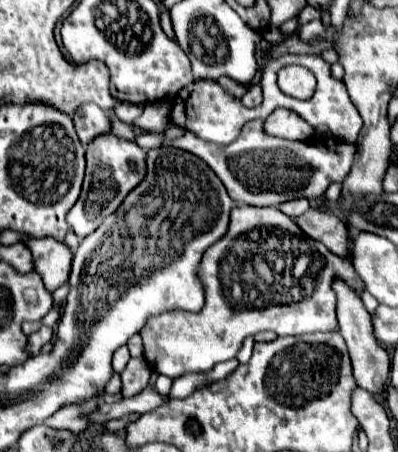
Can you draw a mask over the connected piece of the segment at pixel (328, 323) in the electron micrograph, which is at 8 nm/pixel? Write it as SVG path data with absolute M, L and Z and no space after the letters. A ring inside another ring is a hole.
M239 205L231 211L231 223L227 233L205 251L199 263L199 281L203 283L205 291L203 309L199 313L175 309L157 317L149 317L149 321L141 329L145 359L155 371L167 377L179 377L183 373L205 373L211 371L217 363L233 359L243 339L259 331L273 331L279 337L315 331L335 331L337 297L331 287L335 279L343 279L359 295L365 289L363 279L355 273L353 263L349 259L335 257L325 245L317 245L309 235L301 233L293 219L289 219L285 213L279 213L277 207Z

